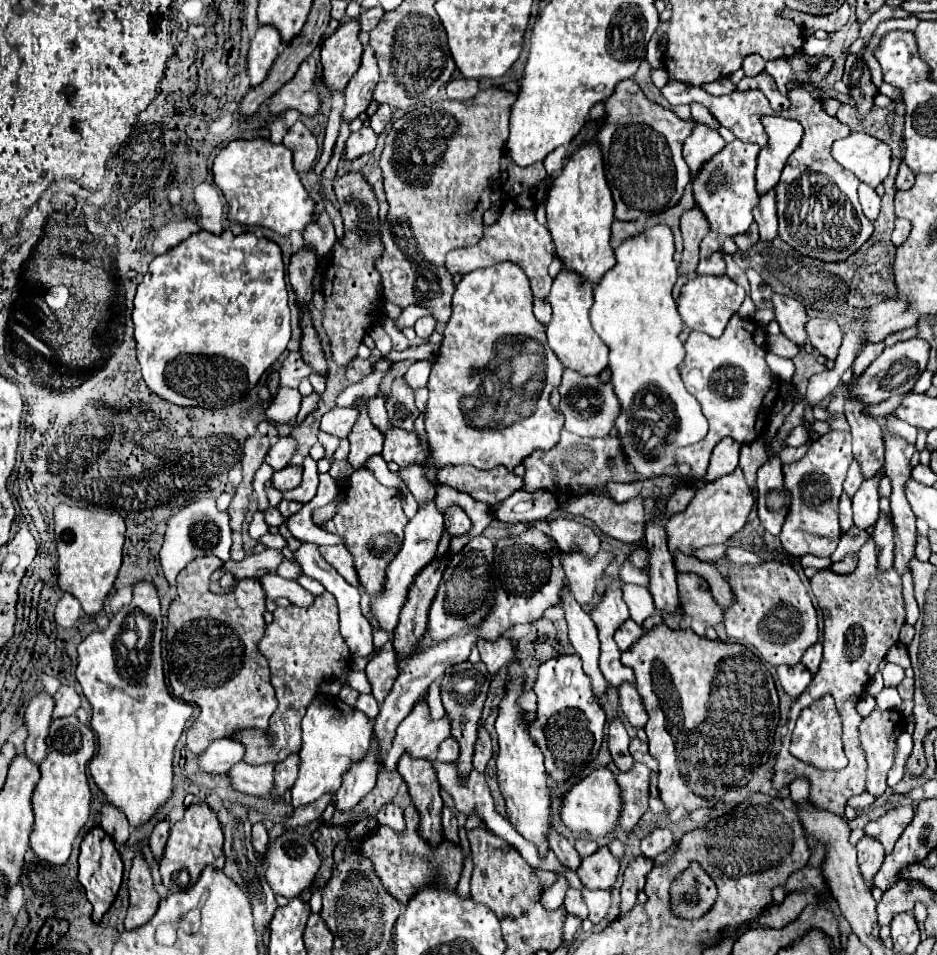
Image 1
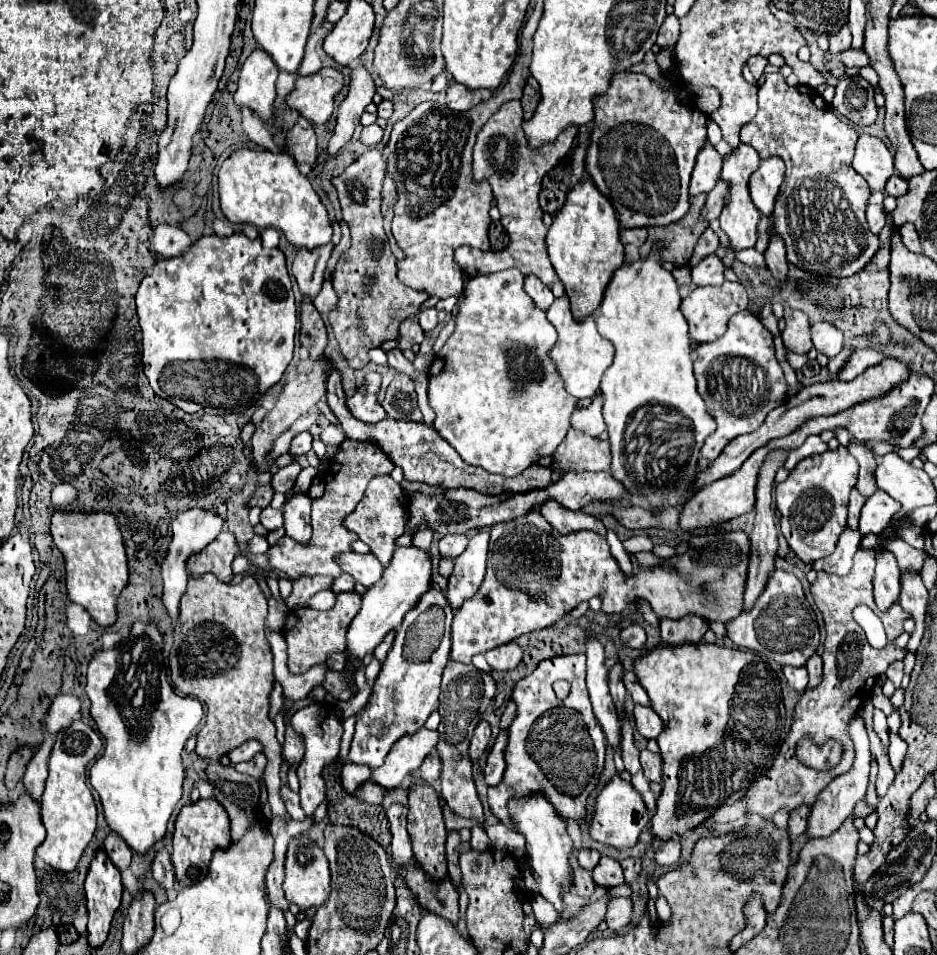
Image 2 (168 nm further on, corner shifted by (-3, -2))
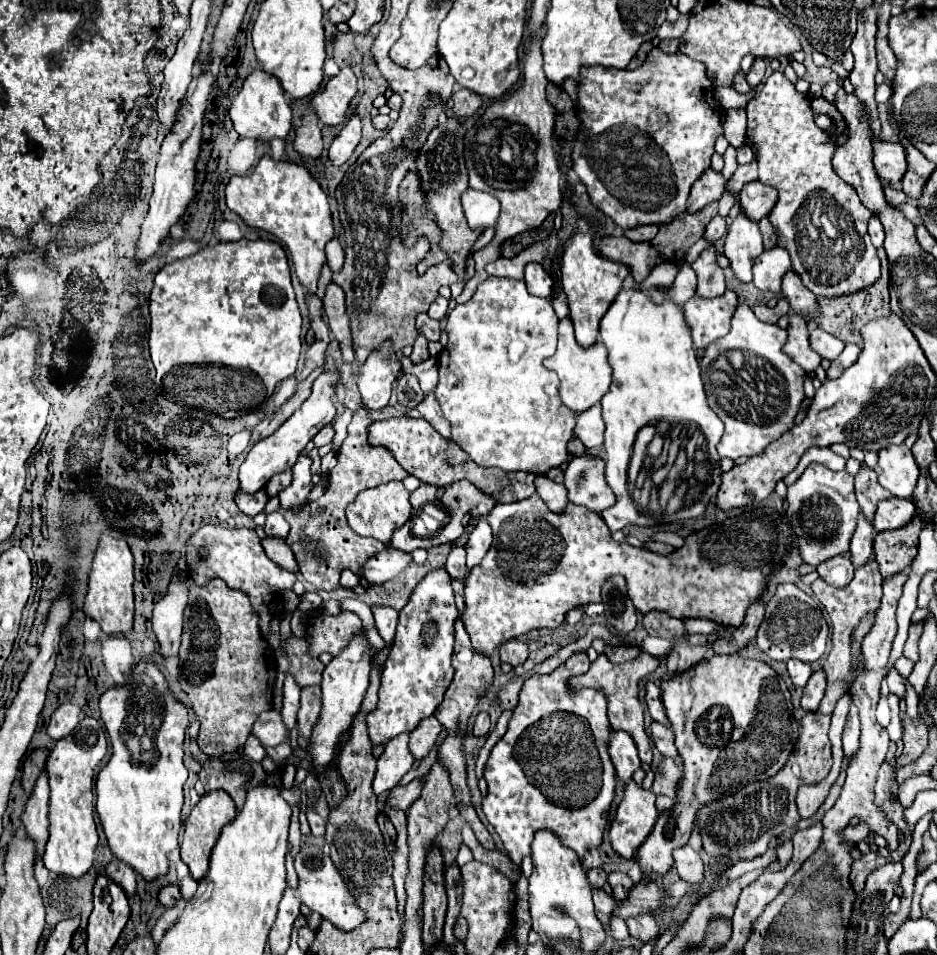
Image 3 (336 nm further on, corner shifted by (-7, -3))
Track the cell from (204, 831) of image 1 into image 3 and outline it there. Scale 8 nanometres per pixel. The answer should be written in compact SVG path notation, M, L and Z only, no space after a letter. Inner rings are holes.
M219 790L205 794L191 810L189 818L185 820L185 834L183 834L183 842L181 842L181 860L189 866L191 876L195 880L201 880L207 874L211 850L213 850L223 826L231 824L235 820L235 816L237 816L237 812L235 812L235 804L233 804L231 796L227 796L225 792L219 792Z

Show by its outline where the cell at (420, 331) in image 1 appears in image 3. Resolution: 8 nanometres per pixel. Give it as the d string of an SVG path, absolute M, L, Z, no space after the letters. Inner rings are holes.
M437 298L433 304L431 304L431 308L429 308L429 318L433 318L433 320L443 320L445 316L447 316L447 306L449 306L449 300L447 298Z

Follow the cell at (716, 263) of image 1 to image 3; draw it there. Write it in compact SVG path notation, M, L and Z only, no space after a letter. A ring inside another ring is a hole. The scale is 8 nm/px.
M705 248L699 258L693 262L693 270L699 278L697 294L701 298L715 298L725 292L725 274L723 268L717 264L717 248Z

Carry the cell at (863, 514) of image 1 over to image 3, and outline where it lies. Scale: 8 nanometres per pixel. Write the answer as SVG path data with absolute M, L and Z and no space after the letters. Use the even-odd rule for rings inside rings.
M887 498L877 504L877 512L873 516L873 528L877 532L883 530L895 530L901 528L911 520L915 512L915 506L911 500L899 500L899 498Z

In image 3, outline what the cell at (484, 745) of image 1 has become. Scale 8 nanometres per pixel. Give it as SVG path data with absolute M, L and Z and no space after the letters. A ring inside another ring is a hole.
M481 712L477 718L475 718L475 726L473 726L473 736L479 738L479 736L487 736L491 730L491 722L489 722L489 714L487 712Z

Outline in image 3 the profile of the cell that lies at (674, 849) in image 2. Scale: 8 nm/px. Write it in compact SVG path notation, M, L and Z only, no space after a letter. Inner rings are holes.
M681 846L673 852L673 866L677 868L681 880L685 882L701 882L703 878L703 862L699 854L691 846Z

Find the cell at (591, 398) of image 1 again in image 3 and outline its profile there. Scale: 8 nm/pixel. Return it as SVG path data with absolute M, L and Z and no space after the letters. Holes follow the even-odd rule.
M595 404L593 408L579 414L575 434L585 444L585 448L599 448L603 444L603 432L605 432L605 422L601 404Z

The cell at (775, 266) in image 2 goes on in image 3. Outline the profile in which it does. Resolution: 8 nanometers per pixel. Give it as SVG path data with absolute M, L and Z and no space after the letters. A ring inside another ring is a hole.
M789 270L785 276L783 276L783 282L781 282L781 290L787 298L787 302L791 304L791 310L799 316L813 316L819 312L819 306L817 306L817 298L815 294L803 286L803 282L799 280L799 276L795 276L793 270Z

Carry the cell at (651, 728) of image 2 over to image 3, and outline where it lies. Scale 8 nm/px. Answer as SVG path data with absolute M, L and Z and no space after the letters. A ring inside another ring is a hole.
M651 722L651 738L653 738L653 744L655 748L667 756L667 758L675 758L677 756L677 748L675 748L675 736L671 732L671 728L667 728L665 724L659 724L659 722Z

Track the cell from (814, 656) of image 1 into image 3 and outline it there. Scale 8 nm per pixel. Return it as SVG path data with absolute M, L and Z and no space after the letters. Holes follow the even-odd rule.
M823 670L813 672L807 686L803 688L803 698L801 698L803 710L815 710L819 706L819 702L823 698L823 692L825 692L825 684L827 684L825 672Z

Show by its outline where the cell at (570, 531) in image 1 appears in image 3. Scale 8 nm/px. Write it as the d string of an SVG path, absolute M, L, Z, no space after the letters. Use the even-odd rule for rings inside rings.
M537 476L535 486L537 486L537 494L541 496L541 500L547 504L547 508L551 512L555 512L555 514L565 512L565 508L569 504L569 498L567 498L567 488L563 484L551 482L545 476Z

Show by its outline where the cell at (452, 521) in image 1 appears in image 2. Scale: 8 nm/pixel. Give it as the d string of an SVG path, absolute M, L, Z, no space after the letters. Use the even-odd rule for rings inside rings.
M445 535L439 541L439 555L441 555L441 559L455 561L465 551L467 543L469 543L467 535Z

